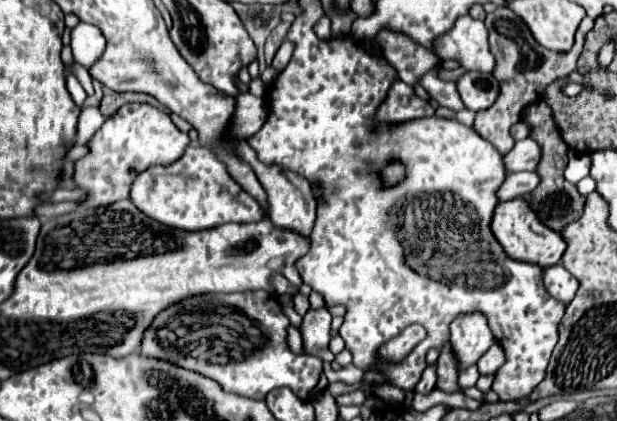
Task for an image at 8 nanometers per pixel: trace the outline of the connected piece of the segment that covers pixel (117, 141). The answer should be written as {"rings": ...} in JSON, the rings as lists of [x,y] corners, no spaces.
{"rings":[[[132,102],[116,110],[106,118],[104,126],[88,142],[88,156],[76,162],[74,180],[80,188],[88,192],[84,206],[108,206],[116,200],[128,198],[132,180],[154,164],[168,164],[182,156],[190,138],[186,132],[180,132],[166,112],[150,104]]]}

